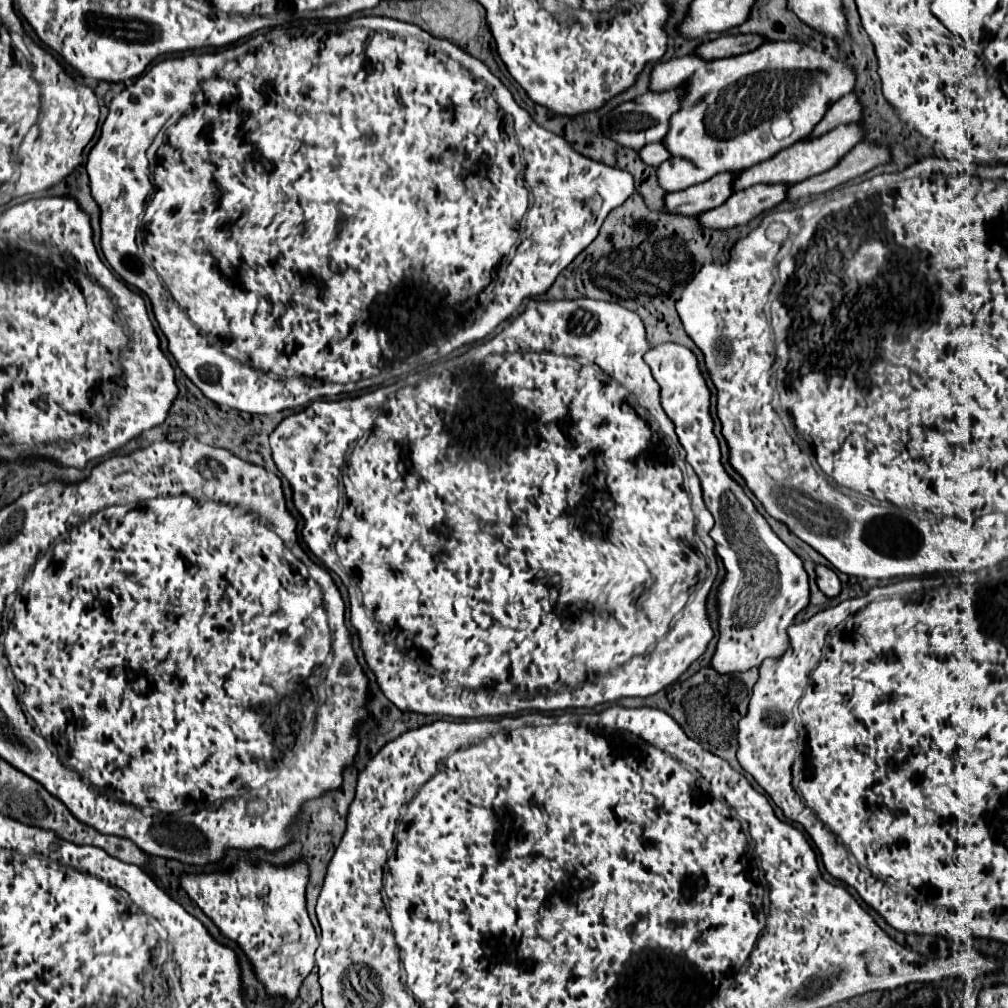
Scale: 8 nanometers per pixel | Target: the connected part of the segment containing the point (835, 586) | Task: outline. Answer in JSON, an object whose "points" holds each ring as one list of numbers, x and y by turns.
{"points":[[817,566,815,572,817,572,817,586,819,586,819,590,827,598,835,598,841,592,841,582,839,582,837,574,831,568,827,568,827,566]]}

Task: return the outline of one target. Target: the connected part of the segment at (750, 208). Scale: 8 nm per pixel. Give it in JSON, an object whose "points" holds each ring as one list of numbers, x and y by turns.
{"points":[[755,184,735,192,725,204,703,212,699,220,707,228,733,228,747,224,765,210,771,210,787,198,789,184]]}

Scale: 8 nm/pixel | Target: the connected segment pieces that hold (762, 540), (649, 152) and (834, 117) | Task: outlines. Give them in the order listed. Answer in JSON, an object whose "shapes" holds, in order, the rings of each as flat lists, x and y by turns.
{"shapes":[[[665,342,653,346,645,354,645,362,661,386,661,408,675,424,675,434,687,452,687,462,699,476,705,506,715,518,709,536,713,538,715,552,727,570,717,588,719,642,709,666,717,674,761,668,765,658,781,658,789,648,787,628,809,604,807,572,801,558,771,530,745,490,733,482,721,466,719,442,713,434,713,422,709,416,711,394,697,366,695,354,681,344]],[[653,142,653,144,647,144,645,148,641,148,641,158,649,166,659,166,667,158,671,158,671,152,665,148,663,142]],[[849,92,849,94,845,94,843,98,839,98,839,100,827,110,825,118,815,126,815,130,813,130,811,136,813,136,813,138,815,138,815,136,821,136,821,134,833,130,833,128,839,126,839,124,845,124,845,122,857,122,857,120,861,120,861,116,863,116,863,106,859,104,857,94,855,94,855,92]]]}

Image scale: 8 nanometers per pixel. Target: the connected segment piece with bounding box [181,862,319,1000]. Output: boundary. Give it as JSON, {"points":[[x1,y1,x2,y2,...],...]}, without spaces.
{"points":[[241,862,233,872,211,872,211,874,189,874,181,878,183,888,191,896,191,900,215,922,223,936,235,940,247,958,255,966,255,974,259,974,263,986,269,994,281,994,285,998,295,998,299,994,299,986,305,976,315,966,315,950,317,950,317,934,313,924,309,922,309,914,305,908,305,886,307,886,307,866,289,866,275,868,269,864,251,866]]}

